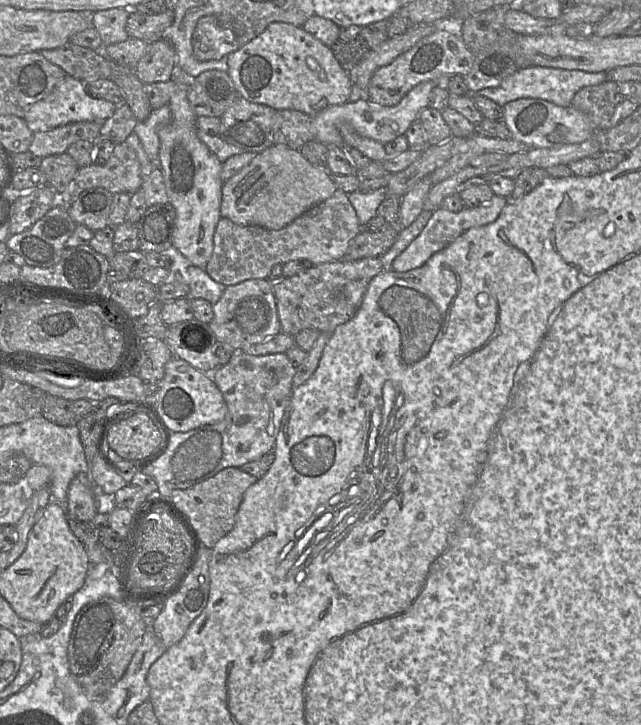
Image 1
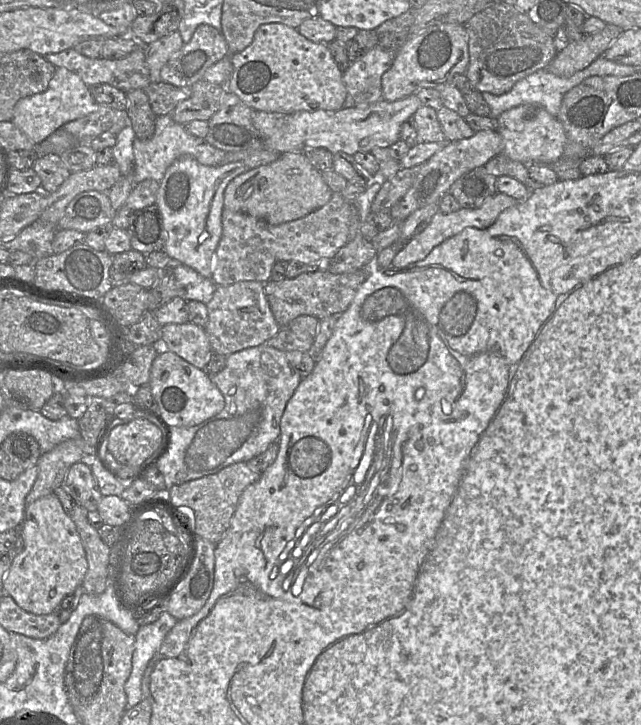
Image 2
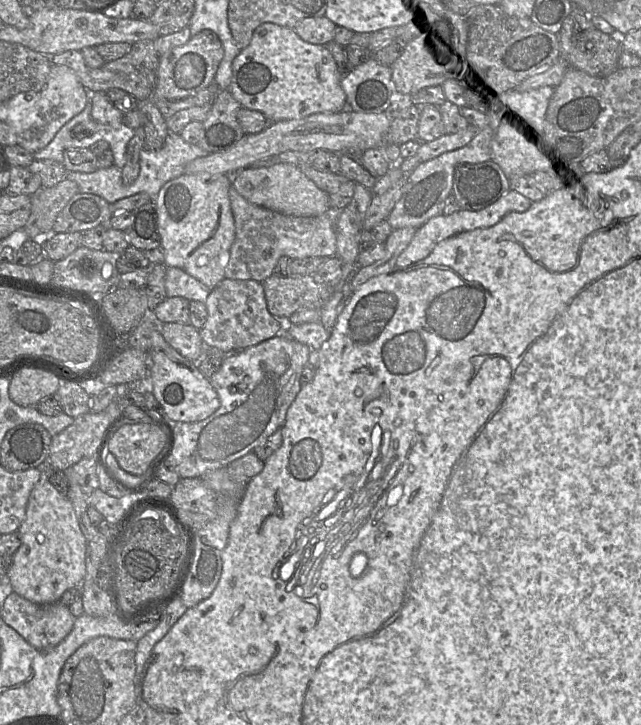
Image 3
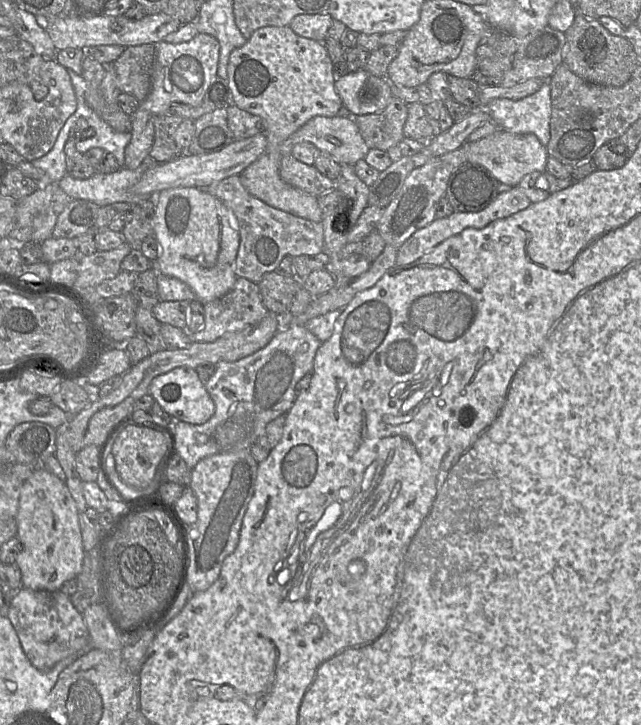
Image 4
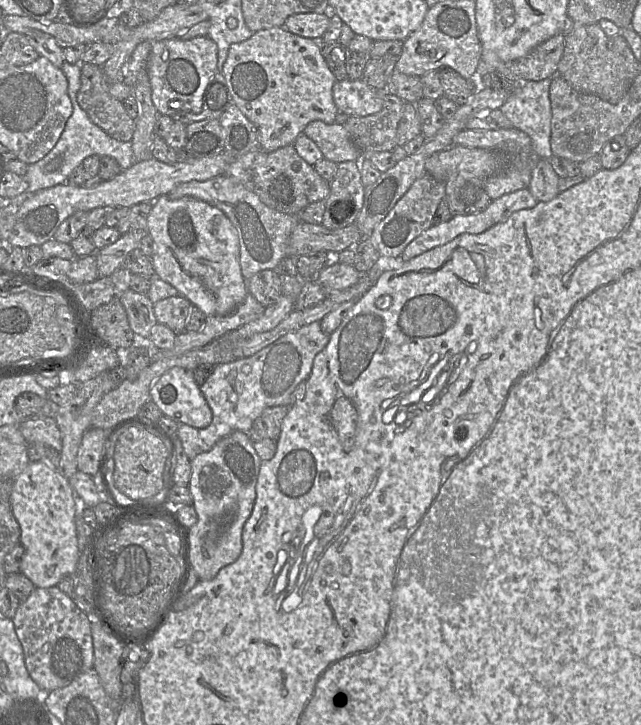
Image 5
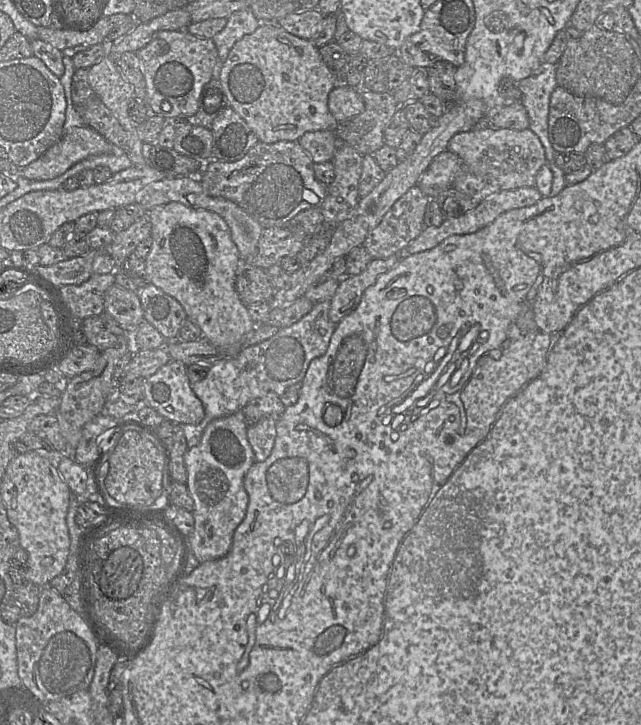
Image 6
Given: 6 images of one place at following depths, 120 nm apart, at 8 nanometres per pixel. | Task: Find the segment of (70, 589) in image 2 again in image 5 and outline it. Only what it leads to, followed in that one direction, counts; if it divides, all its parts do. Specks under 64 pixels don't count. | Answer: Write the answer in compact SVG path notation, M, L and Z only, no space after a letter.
M30 462L15 478L9 502L19 523L20 543L24 547L20 572L35 588L57 586L65 575L75 573L79 560L75 524L78 497L69 480L46 462Z

